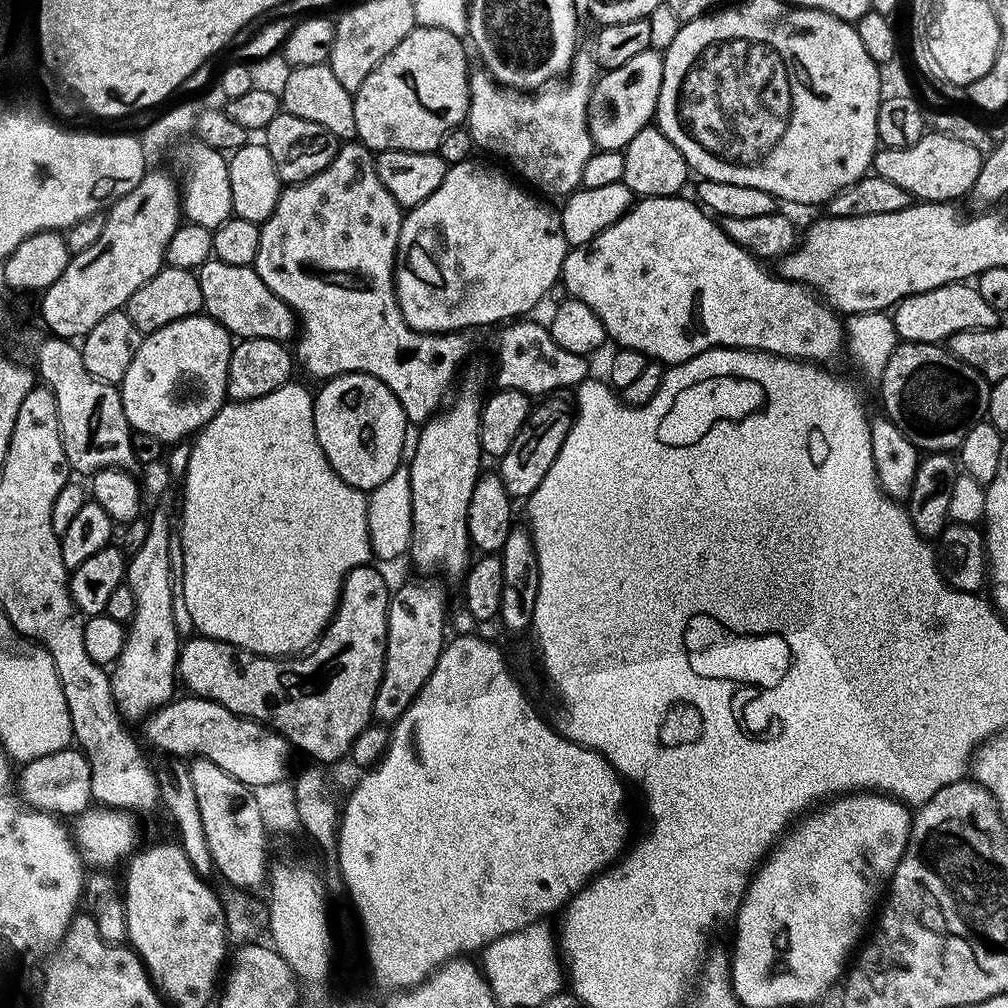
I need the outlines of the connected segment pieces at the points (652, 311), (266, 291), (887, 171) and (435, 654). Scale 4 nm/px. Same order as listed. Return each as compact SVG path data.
M677 194L637 199L627 214L618 218L618 222L614 222L614 226L602 230L602 234L598 234L598 238L590 242L575 245L564 260L562 284L568 287L567 295L573 300L586 302L586 306L590 306L594 314L598 314L605 333L611 339L613 336L620 348L640 352L649 361L665 366L681 364L711 348L747 348L753 352L770 352L774 356L787 356L805 362L828 362L824 360L830 359L839 348L841 351L842 341L846 336L841 317L815 291L809 290L801 283L785 280L780 274L771 276L763 268L765 265L751 252L732 241L721 225L707 211L701 209L699 203L691 199L683 200L684 198L683 195Z
M213 258L198 269L197 276L202 289L204 312L223 325L231 335L239 339L270 338L283 344L293 339L296 332L295 313L262 282L255 267L231 266Z
M929 131L914 146L879 149L873 156L872 168L877 175L898 184L911 197L929 203L947 203L969 195L980 174L983 157L983 153L969 143Z
M408 582L395 591L388 606L387 654L383 678L376 692L373 717L386 724L395 723L424 687L444 648L444 596L428 584Z

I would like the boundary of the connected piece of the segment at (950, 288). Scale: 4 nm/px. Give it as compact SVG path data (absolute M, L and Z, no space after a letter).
M963 281L944 284L941 288L920 292L917 296L908 296L900 301L896 311L891 313L892 325L896 328L897 337L907 343L939 343L954 333L968 332L971 328L995 328L998 324L998 313L987 304L982 294L978 294L975 285Z

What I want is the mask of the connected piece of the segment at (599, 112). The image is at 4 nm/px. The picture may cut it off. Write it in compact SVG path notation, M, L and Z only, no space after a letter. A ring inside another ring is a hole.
M650 47L634 54L623 66L601 71L592 85L588 103L588 129L593 145L623 146L655 121L658 94L662 94L663 55Z

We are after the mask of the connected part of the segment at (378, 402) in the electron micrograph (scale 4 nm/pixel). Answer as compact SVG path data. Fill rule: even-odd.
M346 372L338 376L333 376L332 379L327 381L321 388L324 389L322 389L320 393L318 391L315 393L312 402L312 409L314 410L314 430L316 431L318 442L322 446L322 450L326 454L326 458L330 462L330 466L351 488L357 490L371 490L377 488L379 484L386 482L386 478L390 478L390 474L394 474L401 467L400 455L404 452L404 435L410 431L408 419L402 410L402 406L398 402L398 398L381 380L373 376L368 376L364 372Z

